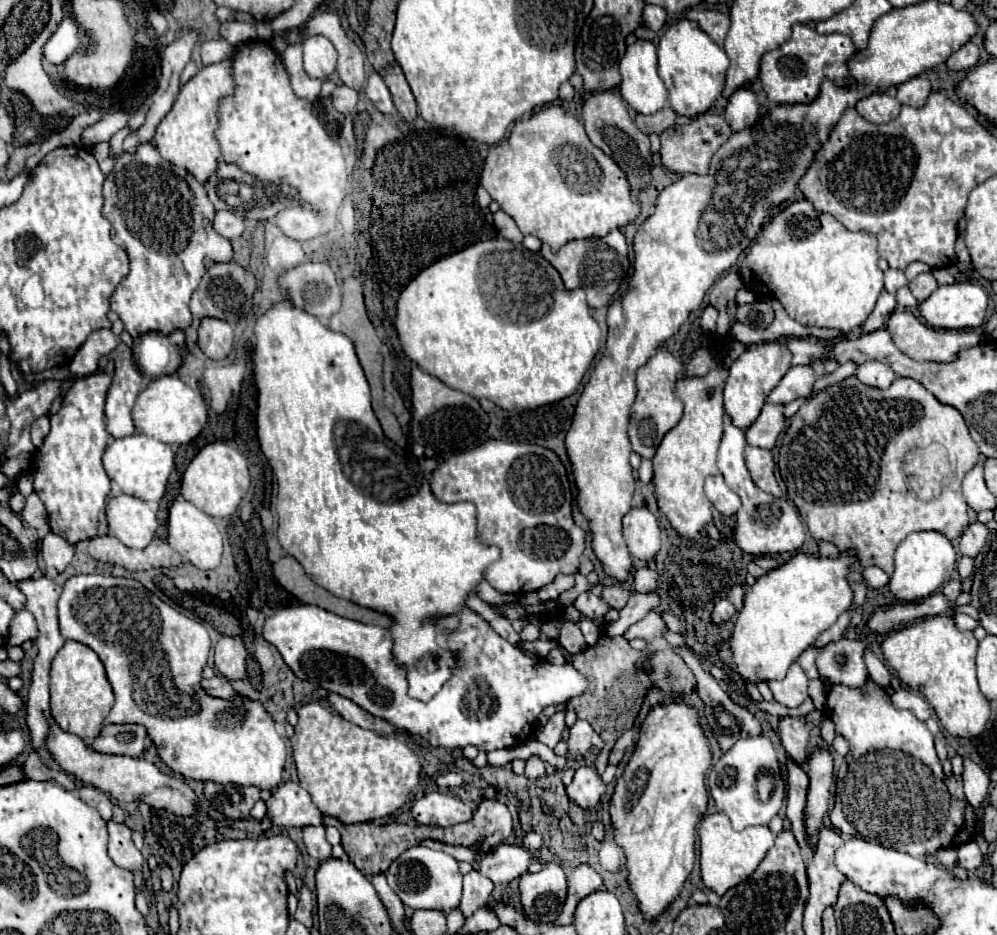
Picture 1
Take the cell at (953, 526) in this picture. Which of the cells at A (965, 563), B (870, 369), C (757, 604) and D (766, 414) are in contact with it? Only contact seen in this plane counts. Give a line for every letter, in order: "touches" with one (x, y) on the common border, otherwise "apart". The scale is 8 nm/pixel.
A: apart
B: touches (870, 385)
C: touches (853, 552)
D: touches (788, 427)

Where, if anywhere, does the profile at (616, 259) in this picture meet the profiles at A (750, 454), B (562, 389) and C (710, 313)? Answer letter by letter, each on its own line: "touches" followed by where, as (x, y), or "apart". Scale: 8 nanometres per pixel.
A: apart
B: touches (575, 289)
C: apart

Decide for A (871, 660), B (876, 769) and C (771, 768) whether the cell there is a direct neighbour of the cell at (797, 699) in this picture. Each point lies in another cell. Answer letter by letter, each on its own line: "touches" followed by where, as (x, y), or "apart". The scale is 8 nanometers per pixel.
A: apart
B: apart
C: apart

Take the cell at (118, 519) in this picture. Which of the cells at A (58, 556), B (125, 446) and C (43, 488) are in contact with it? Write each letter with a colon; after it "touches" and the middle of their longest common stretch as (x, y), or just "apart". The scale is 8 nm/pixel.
A: apart
B: touches (134, 495)
C: touches (106, 498)

